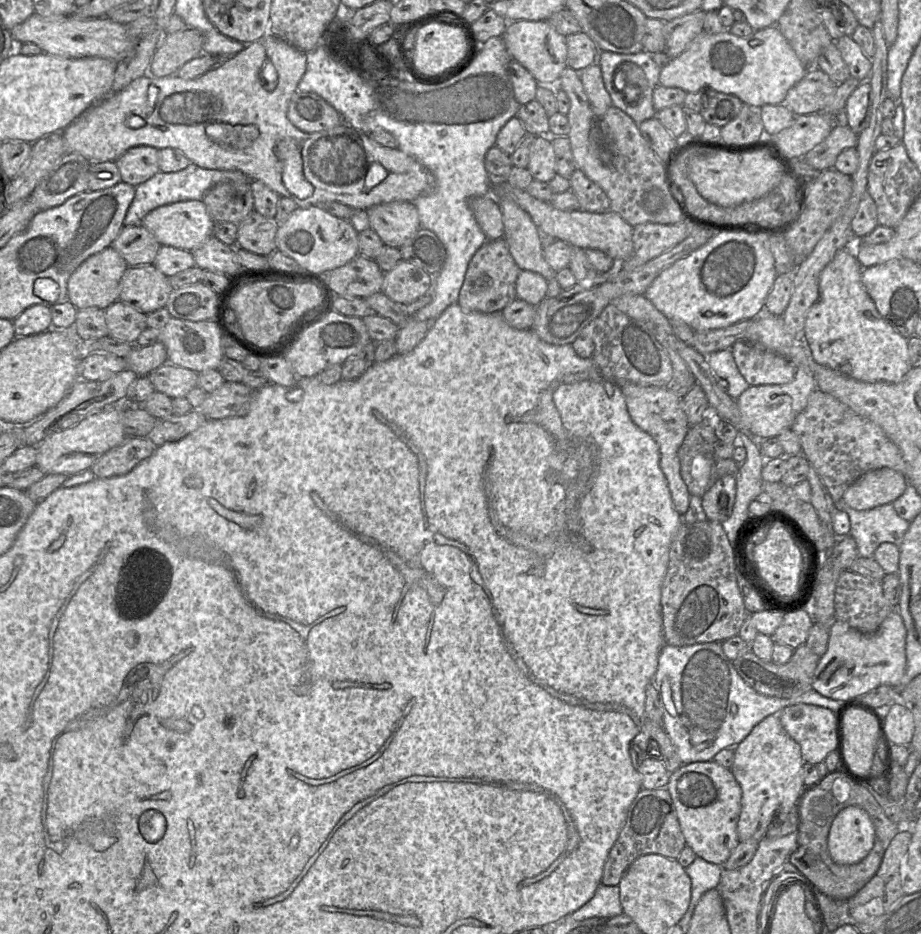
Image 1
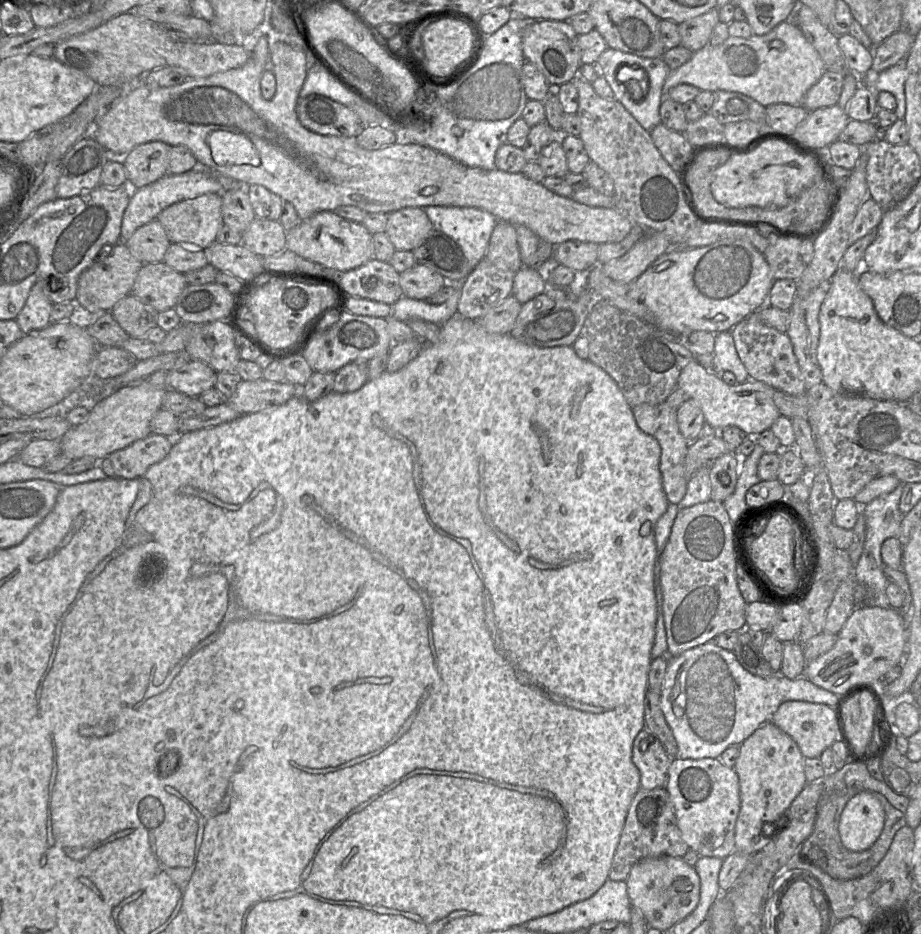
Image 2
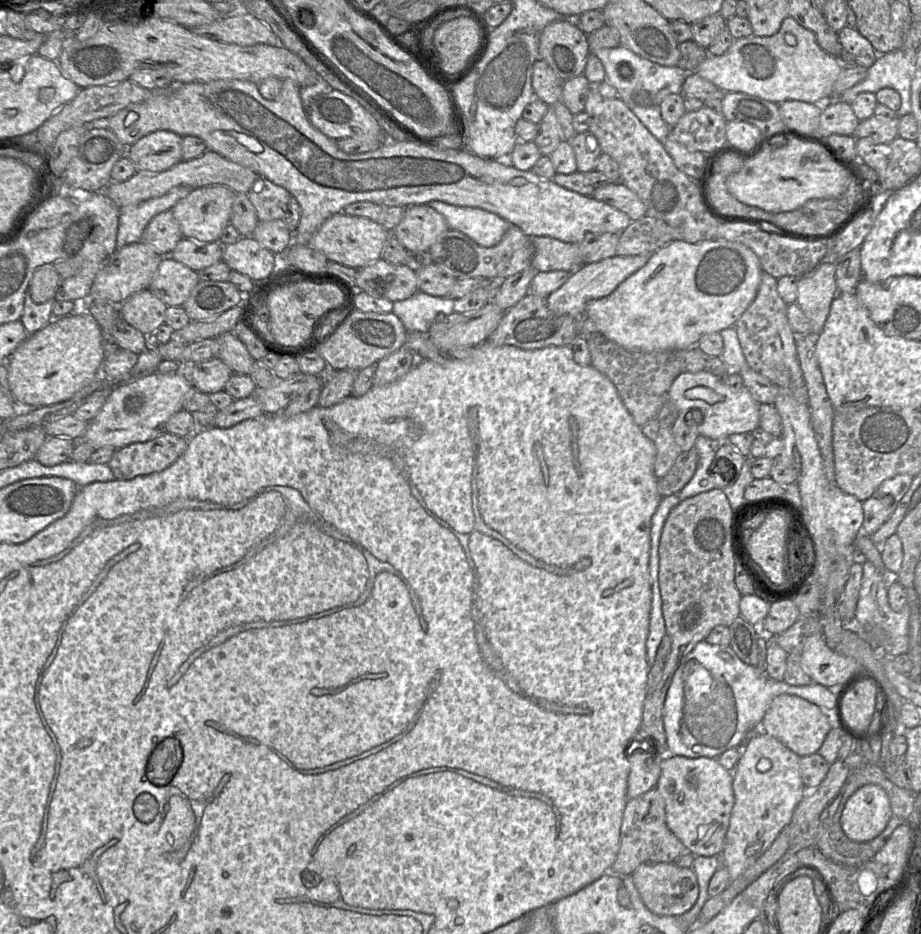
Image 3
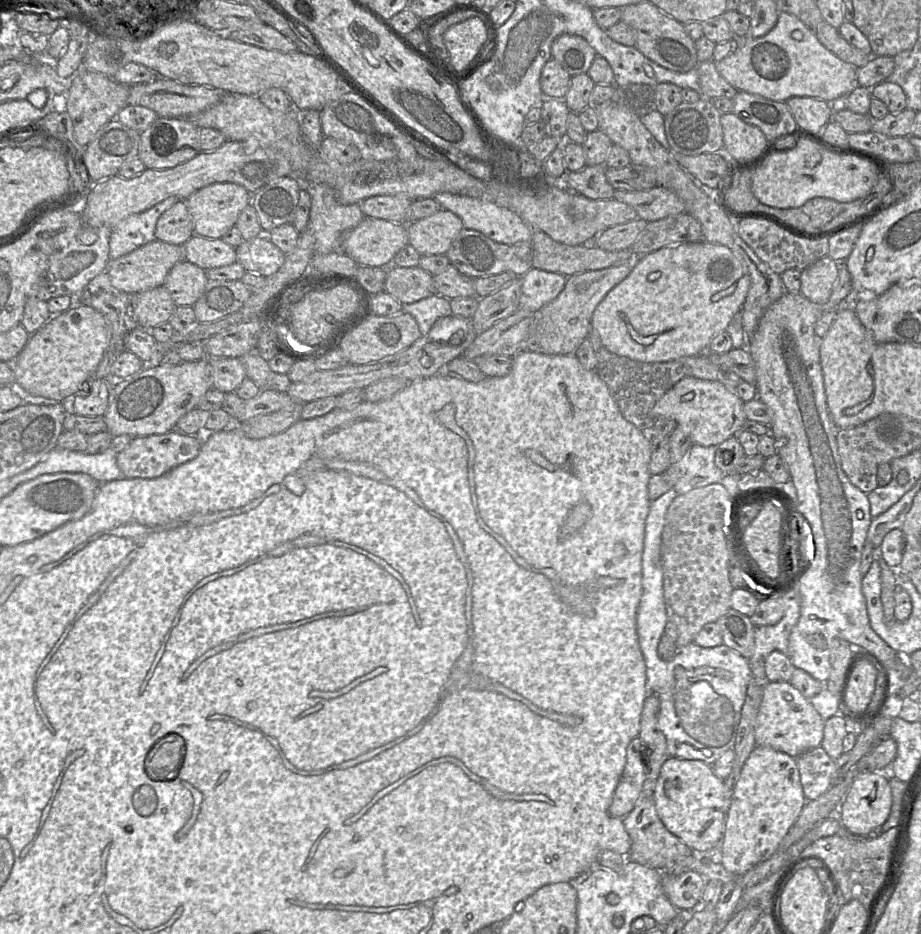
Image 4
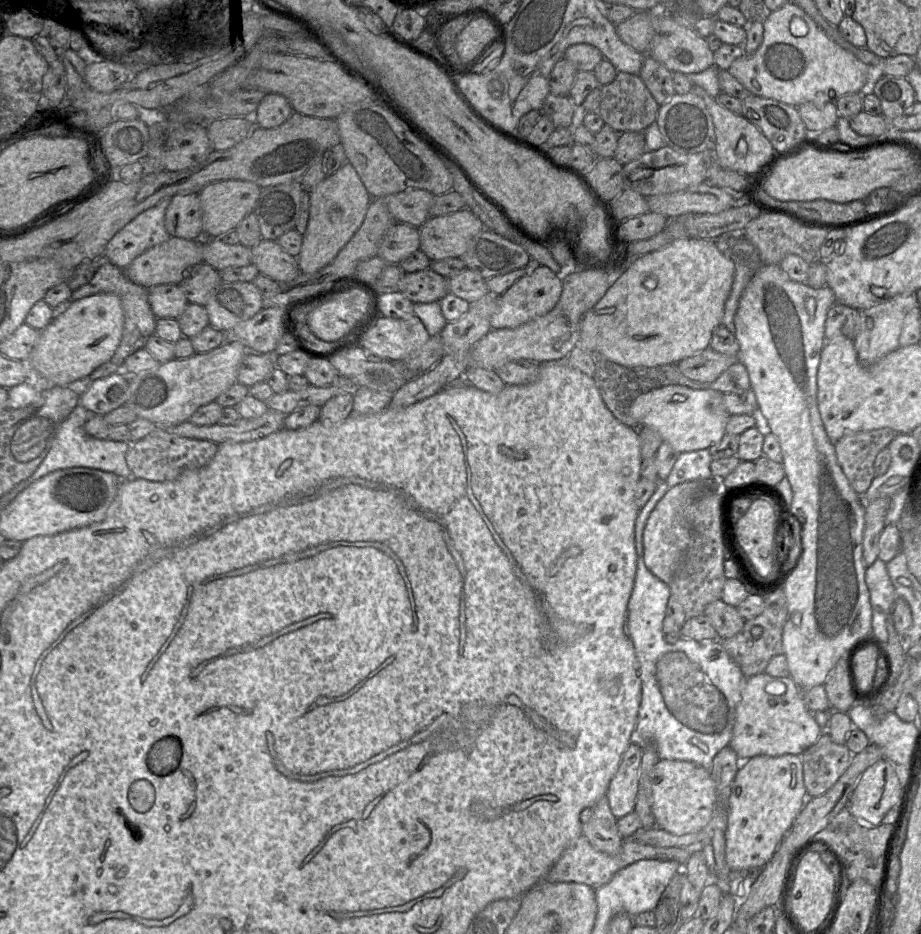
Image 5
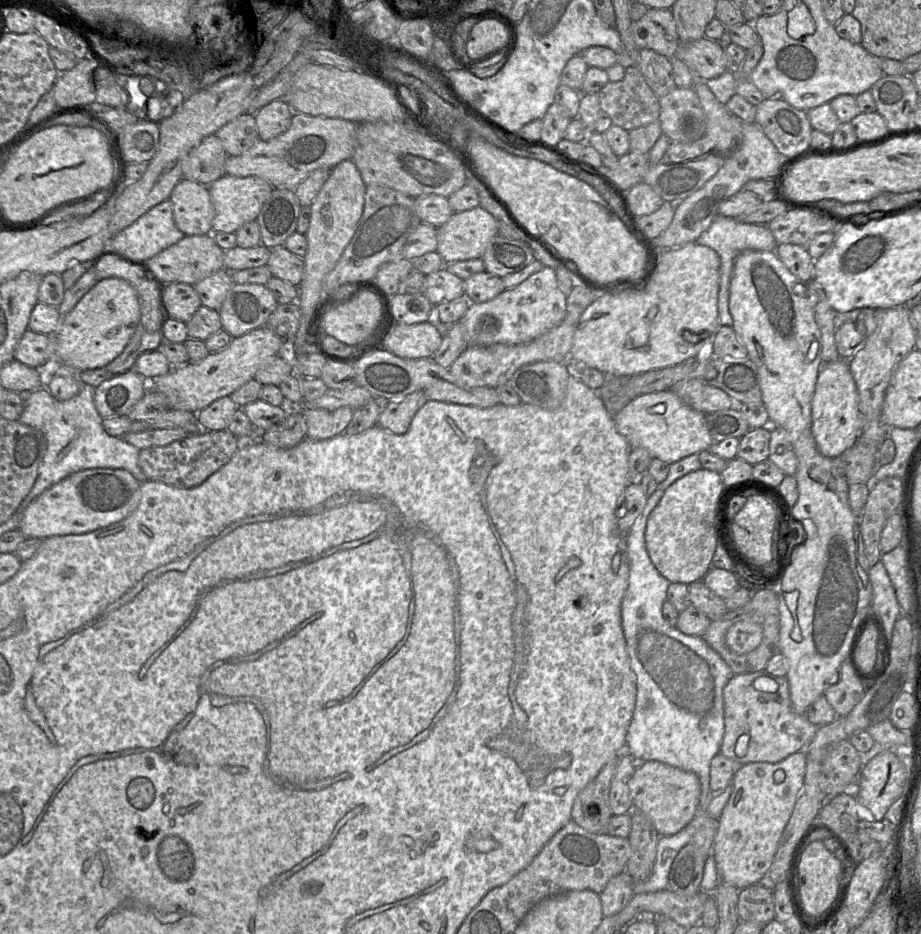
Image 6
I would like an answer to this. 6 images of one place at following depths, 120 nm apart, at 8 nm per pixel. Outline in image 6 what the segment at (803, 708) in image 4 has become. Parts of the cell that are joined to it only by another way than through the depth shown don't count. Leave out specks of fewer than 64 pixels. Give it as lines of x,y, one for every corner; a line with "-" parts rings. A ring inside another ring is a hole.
765,670
734,675
723,689
724,736
720,753
737,765
751,762
778,763
809,746
817,732
817,726
810,723
805,714
793,710
789,683
786,677
776,677

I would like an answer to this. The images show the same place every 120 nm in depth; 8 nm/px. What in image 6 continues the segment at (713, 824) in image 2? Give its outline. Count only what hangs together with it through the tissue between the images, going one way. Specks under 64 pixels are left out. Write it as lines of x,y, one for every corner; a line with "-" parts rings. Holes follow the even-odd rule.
659,761
638,762
630,780
633,809
644,813
660,836
673,835
686,827
695,815
699,804
701,785
693,772

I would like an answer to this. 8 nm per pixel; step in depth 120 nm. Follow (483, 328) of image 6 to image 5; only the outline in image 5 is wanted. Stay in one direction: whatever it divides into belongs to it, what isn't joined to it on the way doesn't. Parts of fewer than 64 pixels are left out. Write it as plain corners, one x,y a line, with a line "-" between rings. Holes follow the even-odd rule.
536,265
497,299
497,312
491,319
492,329
518,327
550,312
562,293
562,275
555,274
546,266

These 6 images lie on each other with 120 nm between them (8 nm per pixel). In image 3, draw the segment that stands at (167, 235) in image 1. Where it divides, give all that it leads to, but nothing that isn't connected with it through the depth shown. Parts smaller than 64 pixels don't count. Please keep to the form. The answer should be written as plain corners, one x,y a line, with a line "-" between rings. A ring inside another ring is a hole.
212,185
195,188
186,197
180,199
170,210
179,223
183,238
196,242
218,241
223,230
230,223
234,195
235,193
226,186

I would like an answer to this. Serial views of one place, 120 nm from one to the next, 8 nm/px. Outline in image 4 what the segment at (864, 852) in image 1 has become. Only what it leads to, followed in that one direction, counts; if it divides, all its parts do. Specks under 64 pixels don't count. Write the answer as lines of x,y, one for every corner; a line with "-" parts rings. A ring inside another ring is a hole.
866,771
856,777
837,812
842,826
854,835
868,835
884,824
892,807
892,791
886,771

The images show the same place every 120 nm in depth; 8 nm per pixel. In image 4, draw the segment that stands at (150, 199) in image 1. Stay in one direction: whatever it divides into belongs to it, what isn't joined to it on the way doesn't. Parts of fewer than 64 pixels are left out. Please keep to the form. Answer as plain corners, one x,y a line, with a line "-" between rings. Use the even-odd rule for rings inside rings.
168,197
144,212
130,215
113,227
109,238
110,260
156,240
155,227
159,217
179,200

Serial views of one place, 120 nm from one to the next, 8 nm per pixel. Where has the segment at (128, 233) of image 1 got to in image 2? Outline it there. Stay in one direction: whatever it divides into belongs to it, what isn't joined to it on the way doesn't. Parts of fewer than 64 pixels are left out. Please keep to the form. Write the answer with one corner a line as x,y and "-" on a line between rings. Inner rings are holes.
154,219
139,227
125,242
131,254
141,263
162,262
171,244
162,224

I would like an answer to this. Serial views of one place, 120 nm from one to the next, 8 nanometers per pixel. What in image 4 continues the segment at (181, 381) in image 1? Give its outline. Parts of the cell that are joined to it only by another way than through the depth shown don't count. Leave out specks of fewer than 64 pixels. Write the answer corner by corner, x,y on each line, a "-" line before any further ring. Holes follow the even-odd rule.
239,357
210,359
212,387
223,393
234,392
247,377

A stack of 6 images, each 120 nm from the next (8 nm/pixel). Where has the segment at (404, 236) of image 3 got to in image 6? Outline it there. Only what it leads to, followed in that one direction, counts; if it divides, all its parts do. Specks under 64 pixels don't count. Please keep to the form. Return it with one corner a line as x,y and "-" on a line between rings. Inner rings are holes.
477,206
473,209
455,212
450,219
437,227
437,249
445,263
481,258
490,241
498,235
495,218
486,210

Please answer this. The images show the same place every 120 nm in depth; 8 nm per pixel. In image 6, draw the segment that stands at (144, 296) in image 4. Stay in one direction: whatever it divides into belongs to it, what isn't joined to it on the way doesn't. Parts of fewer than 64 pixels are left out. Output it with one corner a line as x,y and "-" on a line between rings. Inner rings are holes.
164,283
161,298
164,311
169,318
184,323
190,321
202,306
194,285
187,283

